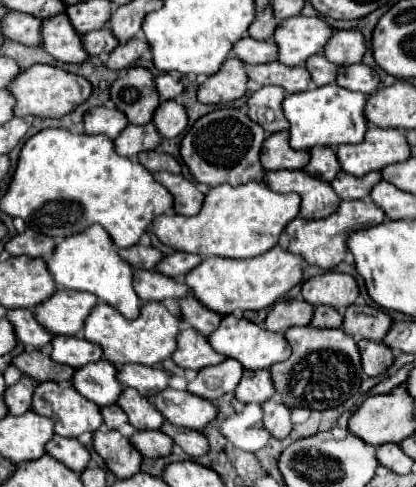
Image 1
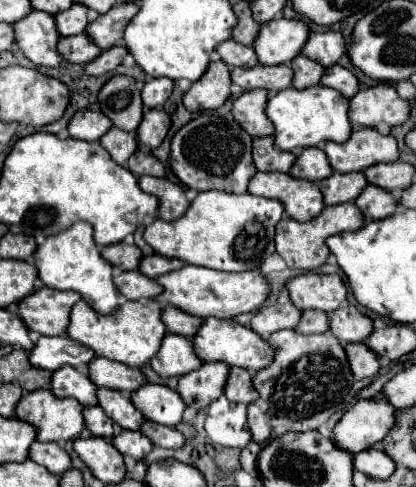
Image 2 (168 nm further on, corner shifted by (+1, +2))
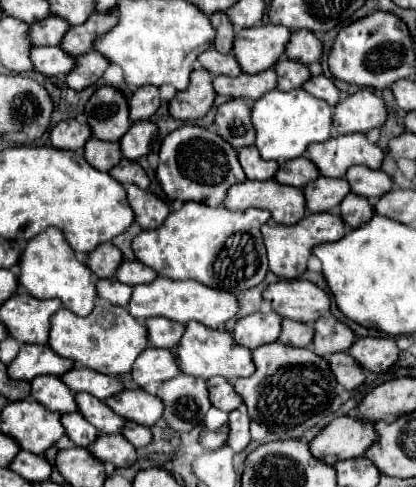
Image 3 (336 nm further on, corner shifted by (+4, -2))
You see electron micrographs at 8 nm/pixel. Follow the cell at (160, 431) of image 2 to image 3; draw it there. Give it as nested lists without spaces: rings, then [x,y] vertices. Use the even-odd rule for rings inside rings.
[[[126,422],[126,424],[124,424],[122,436],[124,436],[134,448],[142,448],[142,446],[146,446],[146,444],[152,440],[150,428],[140,426],[140,424],[134,424],[134,422]]]

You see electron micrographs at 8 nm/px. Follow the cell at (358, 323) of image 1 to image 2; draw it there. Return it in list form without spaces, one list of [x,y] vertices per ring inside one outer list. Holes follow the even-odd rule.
[[[343,306],[335,310],[329,320],[329,330],[341,340],[341,344],[365,342],[373,332],[373,320],[355,306]]]

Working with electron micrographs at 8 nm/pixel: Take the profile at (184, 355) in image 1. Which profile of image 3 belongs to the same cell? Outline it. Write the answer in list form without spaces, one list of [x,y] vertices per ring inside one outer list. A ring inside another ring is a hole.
[[[148,346],[146,352],[142,352],[142,356],[138,356],[138,360],[134,362],[132,380],[138,386],[146,386],[148,382],[166,382],[178,372],[180,368],[176,366],[176,360],[170,350]]]

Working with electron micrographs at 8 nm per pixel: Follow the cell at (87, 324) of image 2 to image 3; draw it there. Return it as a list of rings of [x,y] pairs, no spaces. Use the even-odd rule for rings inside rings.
[[[102,298],[96,300],[94,312],[90,316],[80,318],[74,316],[70,310],[60,308],[52,318],[50,318],[50,336],[48,336],[48,346],[62,358],[68,358],[76,364],[82,364],[86,368],[92,368],[102,374],[118,376],[124,372],[132,370],[134,360],[138,354],[148,346],[146,338],[146,326],[138,322],[126,308],[114,306]]]

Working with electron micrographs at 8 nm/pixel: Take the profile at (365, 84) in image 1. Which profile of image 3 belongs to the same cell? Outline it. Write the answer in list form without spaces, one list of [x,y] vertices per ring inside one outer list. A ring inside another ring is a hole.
[[[322,74],[310,78],[306,84],[302,84],[302,90],[312,94],[314,98],[328,102],[330,106],[336,106],[340,102],[340,90],[334,86],[334,82],[330,78],[326,78]]]

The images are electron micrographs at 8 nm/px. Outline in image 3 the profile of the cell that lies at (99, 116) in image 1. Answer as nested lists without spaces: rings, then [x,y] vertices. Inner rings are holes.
[[[62,120],[50,132],[50,142],[60,150],[80,150],[86,140],[92,136],[88,124],[80,124],[76,120]]]

